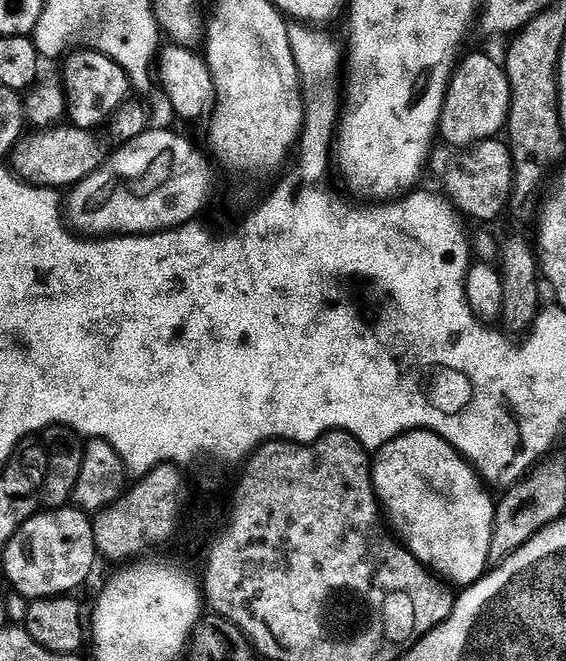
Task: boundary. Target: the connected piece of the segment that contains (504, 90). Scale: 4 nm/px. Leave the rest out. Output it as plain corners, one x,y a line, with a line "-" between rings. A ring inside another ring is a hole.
476,52
465,60
463,57
454,68
452,79
448,82
448,92
444,95
438,132
452,142
491,140
505,131
511,110
512,87
507,72
490,57

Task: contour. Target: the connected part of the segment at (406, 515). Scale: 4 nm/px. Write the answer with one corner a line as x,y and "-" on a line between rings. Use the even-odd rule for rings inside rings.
431,430
406,432
396,437
379,449
372,460
372,485
376,487
376,498
386,513
387,523
394,529
395,535
403,541
408,551
417,556
435,575
453,585
460,584
459,586
474,584
489,571
488,555
496,521
496,516
490,516
489,530
488,518
468,518
468,502
464,500
458,500
462,516
456,518
456,496
462,496
458,492
458,484
462,478
460,474
468,476
466,470
471,468
472,465
443,436
438,436

